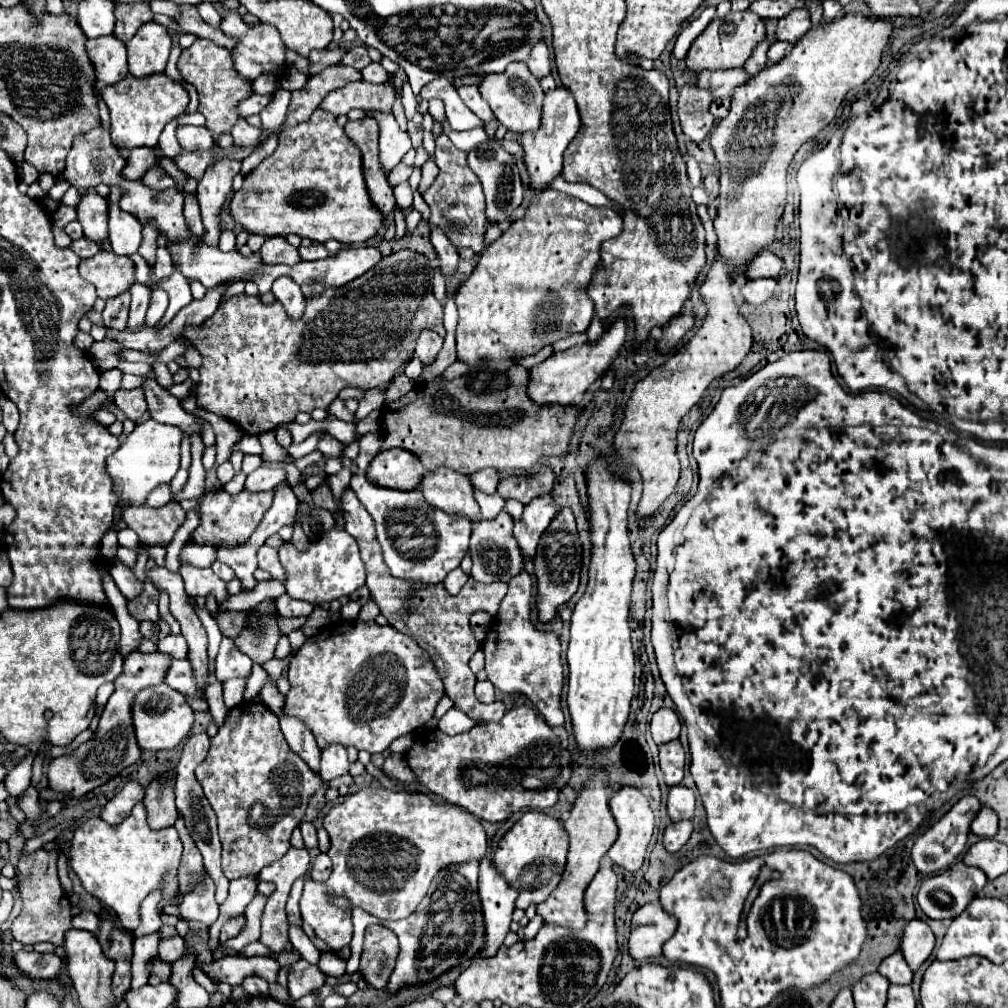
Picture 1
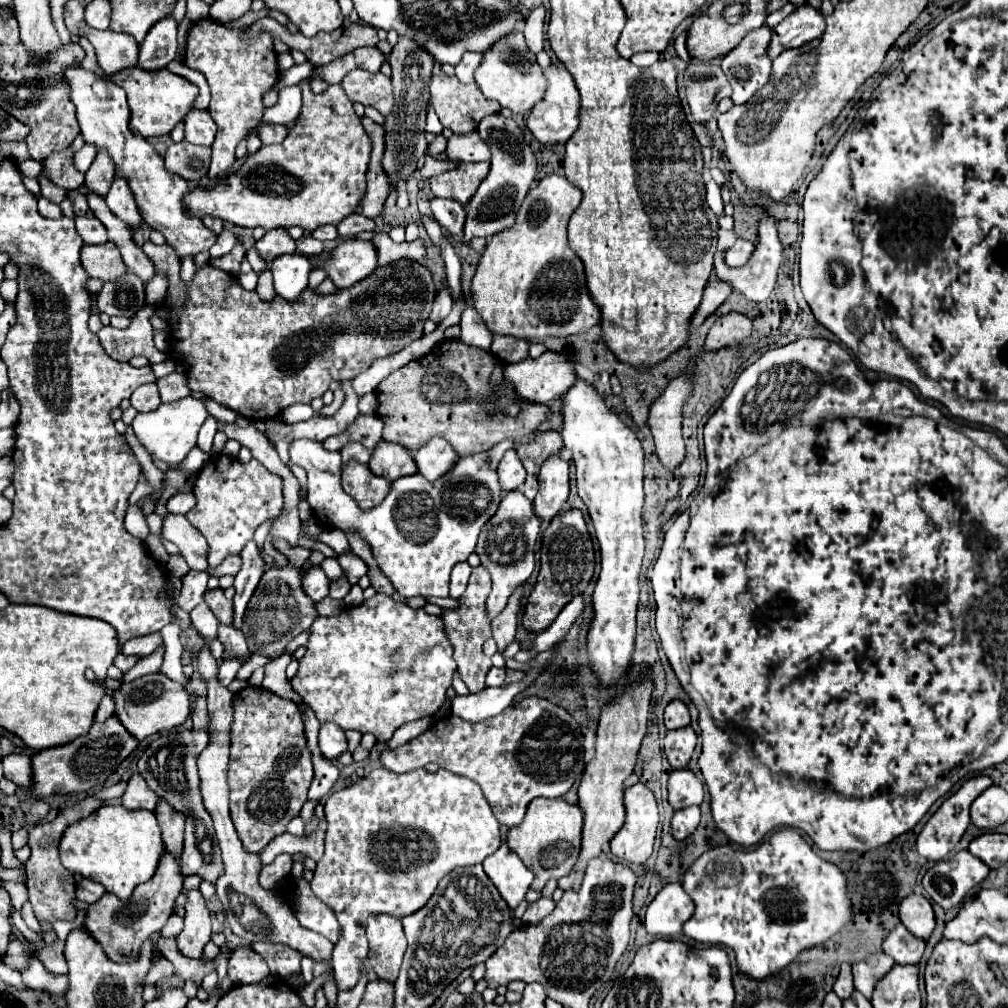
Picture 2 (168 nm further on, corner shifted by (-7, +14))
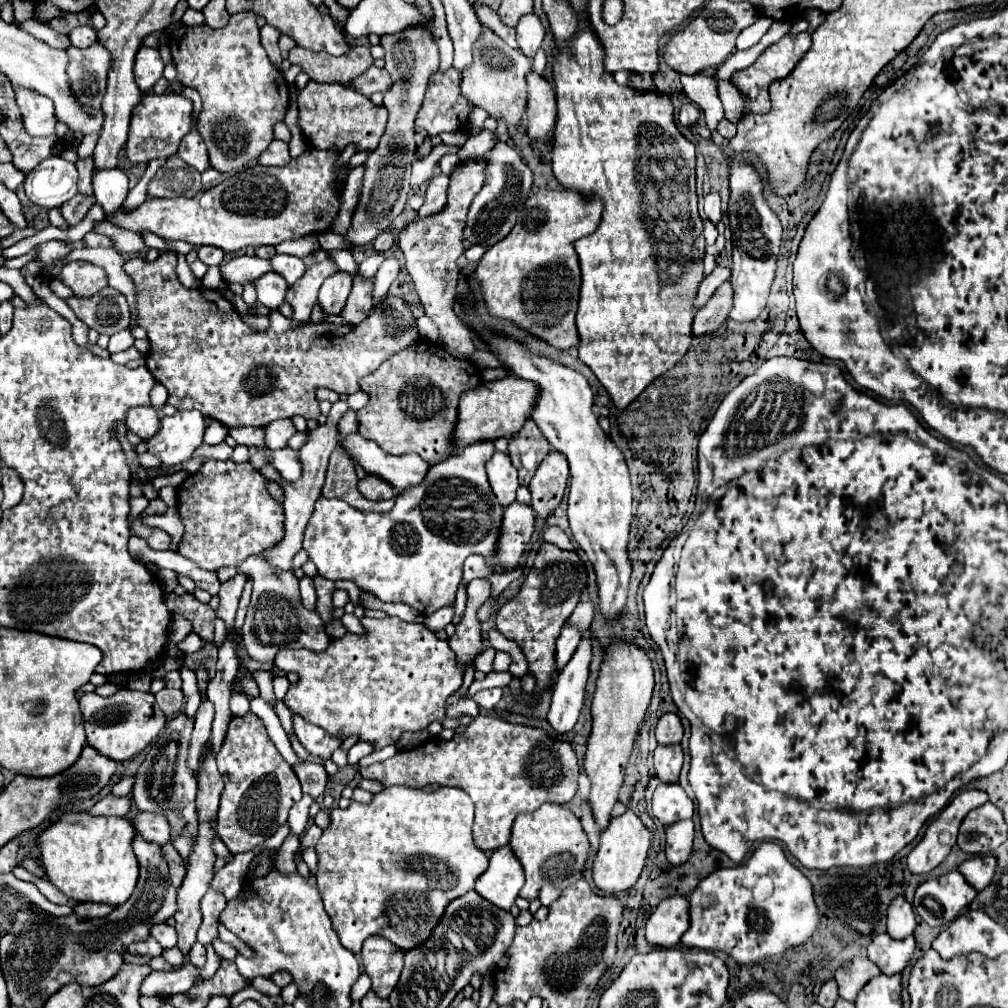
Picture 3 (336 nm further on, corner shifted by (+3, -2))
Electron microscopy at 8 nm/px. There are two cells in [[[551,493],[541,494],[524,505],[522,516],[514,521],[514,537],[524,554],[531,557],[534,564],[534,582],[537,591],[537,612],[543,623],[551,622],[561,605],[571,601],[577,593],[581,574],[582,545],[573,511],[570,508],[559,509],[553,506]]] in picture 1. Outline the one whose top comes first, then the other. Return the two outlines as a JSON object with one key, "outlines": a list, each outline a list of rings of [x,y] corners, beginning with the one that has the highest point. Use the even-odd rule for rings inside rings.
{"outlines":[[[[551,493],[541,494],[524,505],[522,516],[514,521],[514,537],[524,557],[534,557],[541,535],[558,514]]],[[[570,508],[559,509],[545,533],[541,535],[536,553],[532,557],[534,564],[534,582],[537,591],[537,612],[539,620],[543,623],[551,622],[561,605],[571,601],[571,597],[577,593],[579,577],[581,574],[582,545],[579,541],[579,534],[573,511]]]]}

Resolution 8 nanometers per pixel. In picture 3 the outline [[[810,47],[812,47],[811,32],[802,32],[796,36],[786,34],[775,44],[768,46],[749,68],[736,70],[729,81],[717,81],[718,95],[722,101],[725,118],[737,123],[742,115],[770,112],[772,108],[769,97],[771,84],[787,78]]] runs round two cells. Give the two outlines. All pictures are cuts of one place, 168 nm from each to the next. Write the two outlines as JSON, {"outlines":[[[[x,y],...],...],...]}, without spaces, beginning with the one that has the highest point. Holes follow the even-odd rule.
{"outlines":[[[[802,32],[796,36],[786,34],[775,44],[768,46],[749,68],[736,70],[732,74],[729,81],[745,99],[743,115],[767,114],[771,111],[772,105],[769,97],[771,84],[787,78],[793,72],[794,67],[798,65],[800,59],[810,50],[810,47],[812,47],[811,32]]],[[[717,81],[718,95],[725,112],[725,118],[737,123],[742,118],[745,99],[731,81]]]]}

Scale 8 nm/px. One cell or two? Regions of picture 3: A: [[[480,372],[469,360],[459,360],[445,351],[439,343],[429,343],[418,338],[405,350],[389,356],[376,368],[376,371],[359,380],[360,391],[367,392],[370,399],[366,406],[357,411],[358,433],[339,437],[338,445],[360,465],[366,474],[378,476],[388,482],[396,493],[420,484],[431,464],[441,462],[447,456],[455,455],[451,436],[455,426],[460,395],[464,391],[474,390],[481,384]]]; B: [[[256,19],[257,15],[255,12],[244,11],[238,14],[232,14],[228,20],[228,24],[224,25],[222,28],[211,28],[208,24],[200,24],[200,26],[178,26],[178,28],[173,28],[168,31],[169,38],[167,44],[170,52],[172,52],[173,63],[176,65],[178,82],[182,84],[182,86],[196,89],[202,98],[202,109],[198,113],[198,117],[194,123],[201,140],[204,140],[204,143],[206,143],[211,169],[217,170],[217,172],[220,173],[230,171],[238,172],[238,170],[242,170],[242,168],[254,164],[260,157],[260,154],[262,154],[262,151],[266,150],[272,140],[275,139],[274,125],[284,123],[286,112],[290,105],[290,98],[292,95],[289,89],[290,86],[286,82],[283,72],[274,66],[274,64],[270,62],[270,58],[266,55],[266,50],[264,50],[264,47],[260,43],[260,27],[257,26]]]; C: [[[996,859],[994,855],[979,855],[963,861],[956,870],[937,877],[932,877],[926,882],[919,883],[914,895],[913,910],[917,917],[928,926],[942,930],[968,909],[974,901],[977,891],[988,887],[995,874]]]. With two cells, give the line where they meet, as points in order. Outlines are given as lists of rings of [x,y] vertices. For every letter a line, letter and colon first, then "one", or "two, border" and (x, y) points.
A: two, border (358, 433), (374, 441), (388, 453), (399, 455), (415, 452), (429, 465)
B: one
C: two, border (957, 868), (961, 875), (977, 890)

